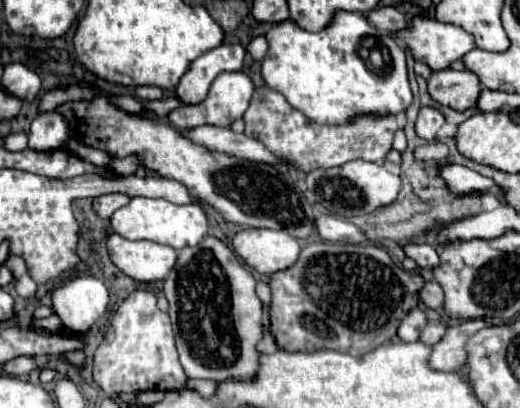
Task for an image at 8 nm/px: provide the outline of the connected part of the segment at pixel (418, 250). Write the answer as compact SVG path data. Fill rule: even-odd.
M406 244L406 246L404 246L404 252L406 252L406 256L410 256L418 266L428 268L428 270L432 270L434 266L438 266L438 262L440 262L438 252L436 252L430 244Z

